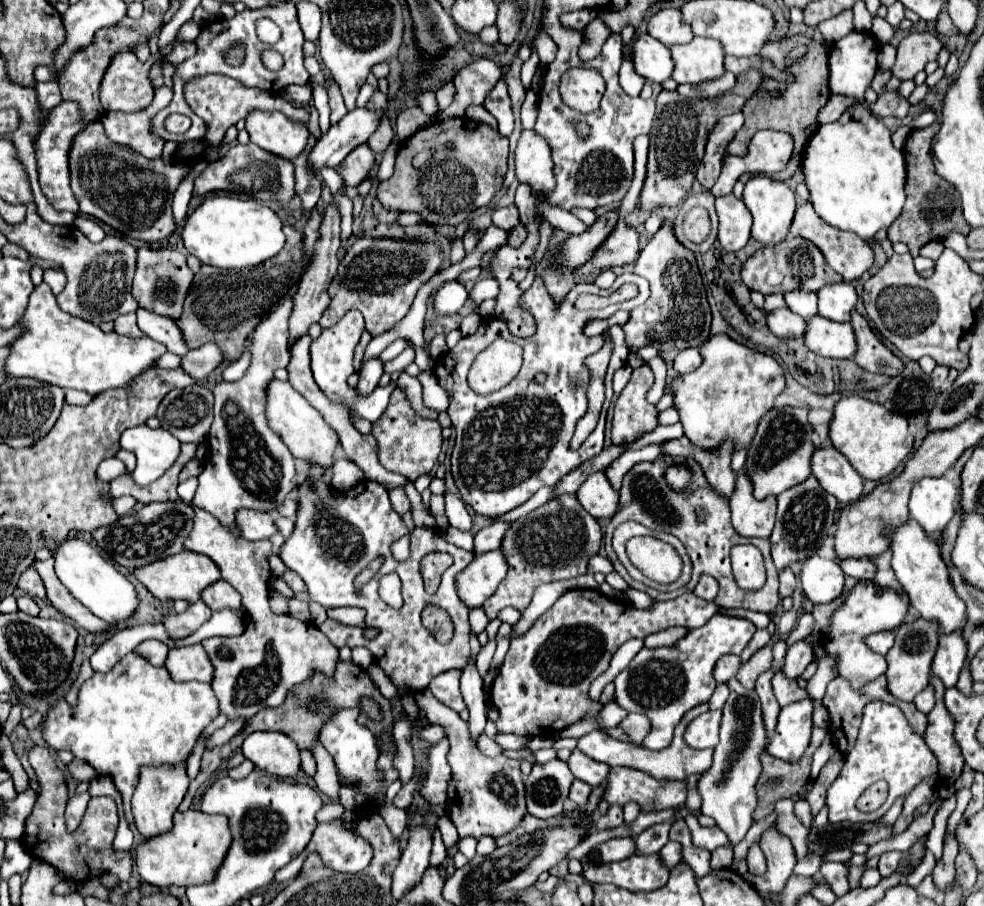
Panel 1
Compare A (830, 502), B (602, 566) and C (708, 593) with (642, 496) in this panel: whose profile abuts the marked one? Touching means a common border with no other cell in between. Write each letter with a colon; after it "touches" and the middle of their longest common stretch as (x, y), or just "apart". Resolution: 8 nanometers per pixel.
A: touches (771, 556)
B: touches (611, 562)
C: touches (714, 578)

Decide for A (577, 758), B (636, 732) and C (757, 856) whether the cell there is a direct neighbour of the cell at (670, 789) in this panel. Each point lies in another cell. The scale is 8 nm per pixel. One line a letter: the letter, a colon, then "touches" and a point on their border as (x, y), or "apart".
A: touches (607, 774)
B: apart
C: apart

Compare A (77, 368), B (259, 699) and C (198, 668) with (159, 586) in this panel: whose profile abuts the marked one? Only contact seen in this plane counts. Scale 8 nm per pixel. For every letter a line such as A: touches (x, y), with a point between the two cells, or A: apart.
A: apart
B: touches (209, 557)
C: apart

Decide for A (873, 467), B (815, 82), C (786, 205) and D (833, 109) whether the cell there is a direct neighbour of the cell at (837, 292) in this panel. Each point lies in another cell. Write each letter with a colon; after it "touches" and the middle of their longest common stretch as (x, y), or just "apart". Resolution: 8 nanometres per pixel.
A: apart
B: apart
C: apart
D: apart

